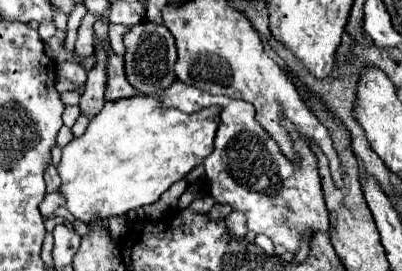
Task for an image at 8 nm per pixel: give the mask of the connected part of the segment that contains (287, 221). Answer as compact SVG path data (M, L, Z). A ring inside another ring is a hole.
M175 82L163 92L163 102L181 112L195 112L213 104L223 106L215 150L205 158L203 166L211 184L211 196L215 196L219 204L231 204L235 210L243 212L249 230L269 236L275 244L283 244L291 252L299 250L299 240L305 232L329 232L329 212L323 200L317 158L303 138L295 138L299 162L291 162L283 156L279 144L255 120L255 110L245 100L211 96L199 88Z

